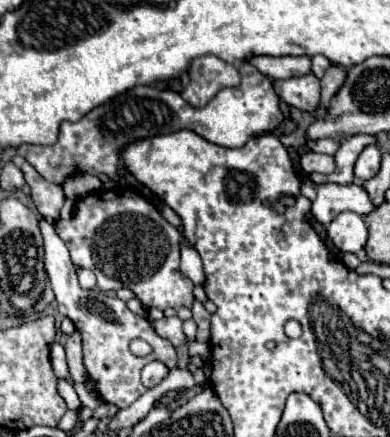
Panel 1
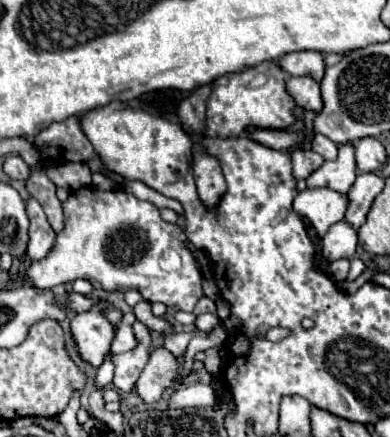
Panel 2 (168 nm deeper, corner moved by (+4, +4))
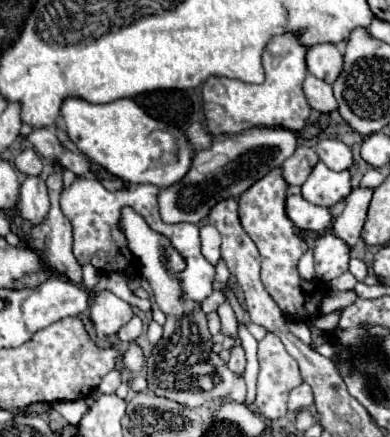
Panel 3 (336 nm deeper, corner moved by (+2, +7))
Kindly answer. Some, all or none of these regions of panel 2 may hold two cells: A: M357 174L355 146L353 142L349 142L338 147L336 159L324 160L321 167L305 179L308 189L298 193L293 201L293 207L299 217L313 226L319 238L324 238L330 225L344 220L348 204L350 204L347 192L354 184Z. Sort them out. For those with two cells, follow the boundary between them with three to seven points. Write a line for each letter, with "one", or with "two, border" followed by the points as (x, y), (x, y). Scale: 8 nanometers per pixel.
A: two, border (308, 189), (328, 186), (346, 194)

